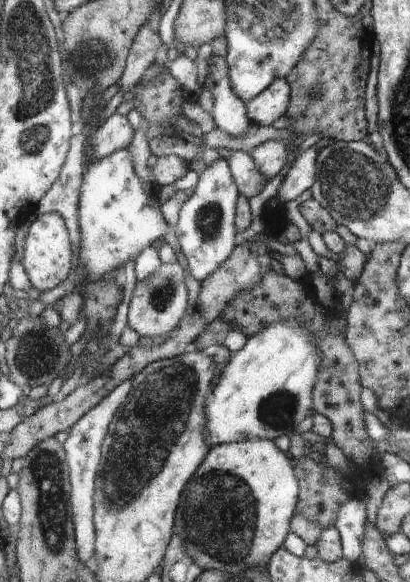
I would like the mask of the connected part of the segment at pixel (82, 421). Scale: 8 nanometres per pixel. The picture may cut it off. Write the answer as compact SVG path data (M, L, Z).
M132 379L119 383L110 393L107 393L96 407L87 411L72 427L67 436L64 447L67 451L67 466L71 482L70 500L74 515L74 541L78 561L92 565L92 556L95 550L95 529L93 525L93 495L95 490L95 477L101 456L101 445L110 422L114 419L114 412L118 410L123 401L131 392Z

